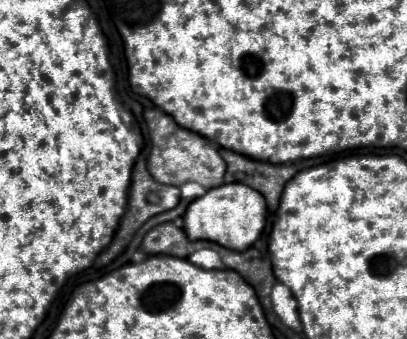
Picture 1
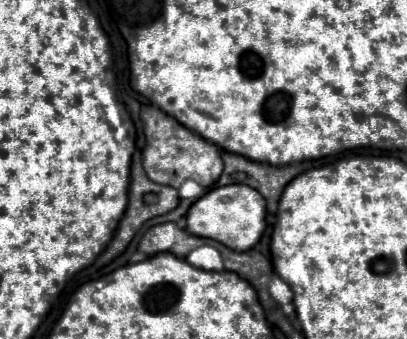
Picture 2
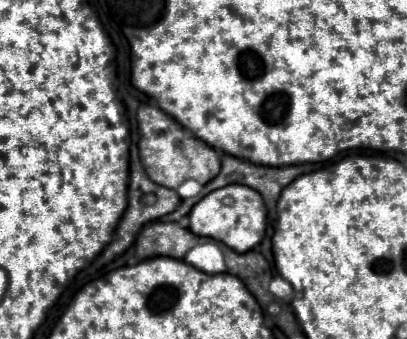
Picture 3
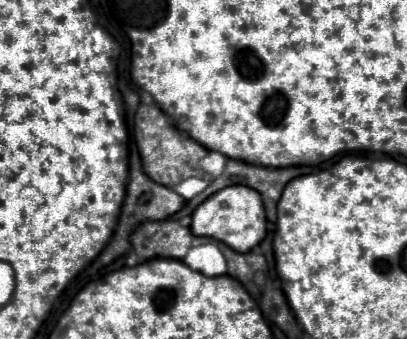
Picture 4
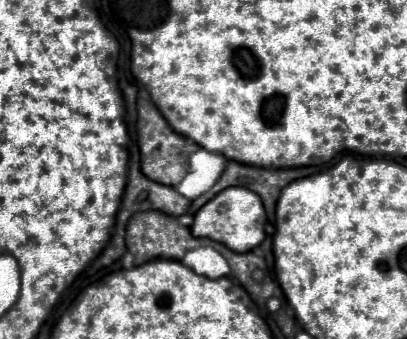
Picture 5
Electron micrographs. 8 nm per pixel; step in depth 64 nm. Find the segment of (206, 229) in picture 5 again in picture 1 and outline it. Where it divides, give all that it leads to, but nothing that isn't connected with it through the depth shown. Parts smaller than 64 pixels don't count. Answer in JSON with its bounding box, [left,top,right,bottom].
[184,182,266,250]

